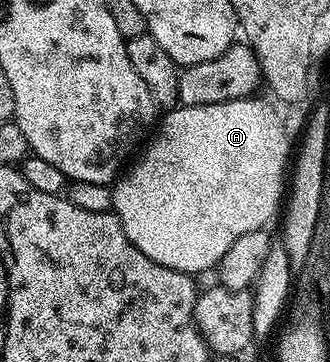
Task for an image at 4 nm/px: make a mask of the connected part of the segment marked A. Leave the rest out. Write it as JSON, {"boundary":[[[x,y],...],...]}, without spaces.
{"boundary":[[[257,98],[194,107],[177,105],[166,110],[162,119],[160,116],[152,132],[153,140],[151,135],[144,144],[145,152],[132,160],[133,168],[126,170],[111,187],[112,214],[117,216],[123,233],[139,253],[167,269],[195,277],[203,269],[216,267],[223,253],[227,253],[243,233],[262,230],[276,213],[277,206],[279,211],[287,187],[291,149],[289,153],[289,139],[280,117]]]}

